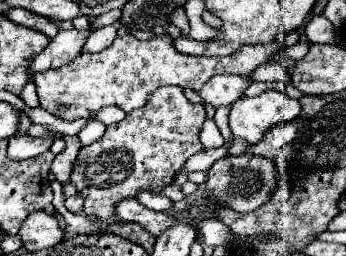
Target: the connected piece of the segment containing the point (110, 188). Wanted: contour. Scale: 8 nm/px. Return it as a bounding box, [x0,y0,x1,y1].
[71,87,203,221]

